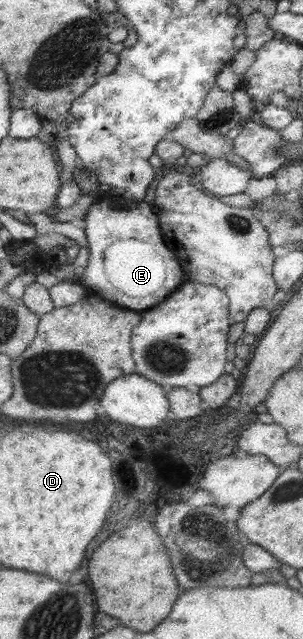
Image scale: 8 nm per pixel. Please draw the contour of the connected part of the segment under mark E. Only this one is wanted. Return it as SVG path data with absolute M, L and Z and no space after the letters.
M106 195L90 206L85 221L90 252L79 283L86 289L122 308L143 313L163 303L186 282L184 266L165 242L160 218L147 201L126 207Z

